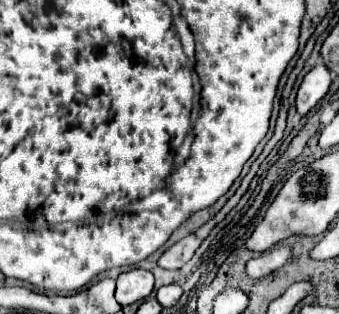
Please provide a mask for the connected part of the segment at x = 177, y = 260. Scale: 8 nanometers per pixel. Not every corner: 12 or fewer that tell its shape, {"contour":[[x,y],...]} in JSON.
{"contour":[[254,172],[244,176],[236,194],[208,224],[170,246],[158,260],[166,270],[182,268],[210,230],[238,204]]}

